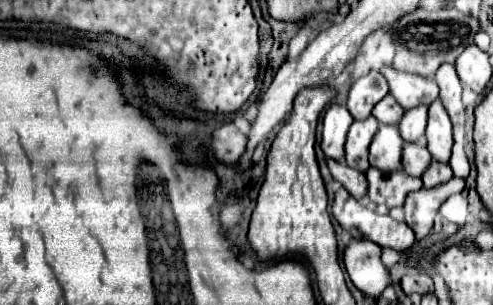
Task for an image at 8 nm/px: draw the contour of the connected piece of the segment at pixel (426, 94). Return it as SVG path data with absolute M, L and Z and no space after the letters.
M384 65L382 75L388 81L390 93L404 109L412 109L420 103L430 105L438 97L438 85L434 79L412 75L412 71L398 71L394 65Z

